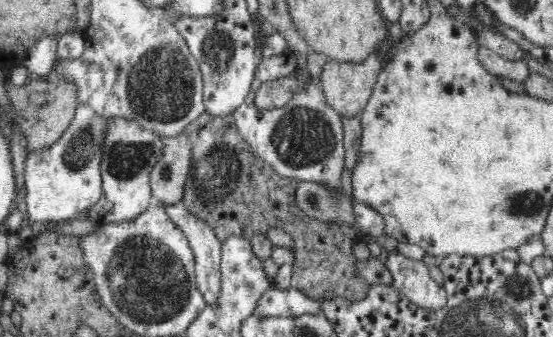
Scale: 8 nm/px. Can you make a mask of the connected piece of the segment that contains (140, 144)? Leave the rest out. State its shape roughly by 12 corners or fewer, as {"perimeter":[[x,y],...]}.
{"perimeter":[[107,119],[103,196],[87,214],[131,220],[154,203],[150,174],[164,140]]}

